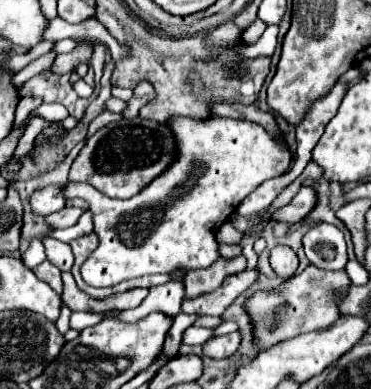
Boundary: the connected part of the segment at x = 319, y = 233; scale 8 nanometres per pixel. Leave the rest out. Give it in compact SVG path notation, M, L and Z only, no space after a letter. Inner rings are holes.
M319 223L303 237L303 249L311 265L327 271L339 271L347 265L347 245L343 233L329 223Z

